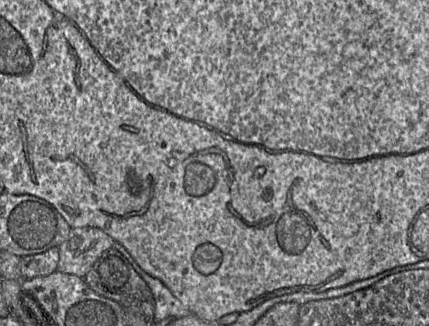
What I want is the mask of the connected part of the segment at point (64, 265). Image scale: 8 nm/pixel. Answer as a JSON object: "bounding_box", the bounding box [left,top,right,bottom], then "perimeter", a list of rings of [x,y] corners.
{"bounding_box":[56,228,114,278],"perimeter":[[[71,228],[66,240],[58,247],[56,271],[83,278],[102,253],[113,245],[114,239],[99,228]]]}

